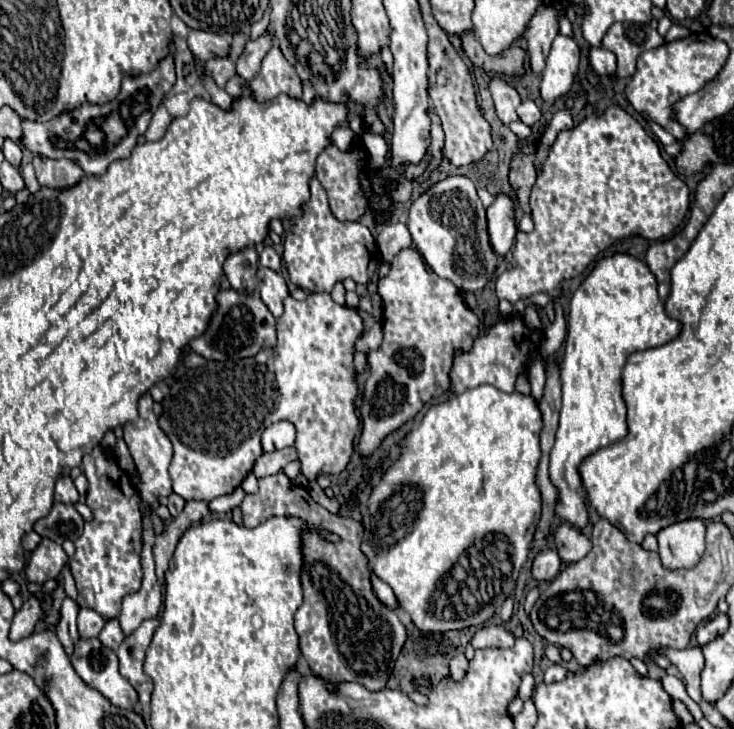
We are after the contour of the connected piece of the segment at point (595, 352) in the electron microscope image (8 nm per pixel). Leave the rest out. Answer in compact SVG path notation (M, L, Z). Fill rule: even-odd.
M614 254L596 264L596 268L588 274L582 286L576 290L570 302L570 318L568 318L568 336L562 358L562 410L560 410L560 426L556 432L556 444L550 454L550 482L558 490L556 500L556 516L566 520L570 526L582 530L588 524L588 506L586 506L586 490L582 486L582 478L578 466L582 460L596 450L610 446L622 440L628 434L626 424L626 404L622 398L622 370L626 358L638 350L662 346L674 340L680 334L682 324L678 320L666 316L664 304L658 298L658 282L646 264L628 254Z

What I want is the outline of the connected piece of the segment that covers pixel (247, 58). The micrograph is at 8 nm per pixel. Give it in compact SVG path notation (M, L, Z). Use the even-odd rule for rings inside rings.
M264 32L258 40L248 42L242 50L242 54L236 60L236 74L244 80L244 92L248 90L248 84L254 80L254 76L260 72L260 64L262 58L266 56L266 52L272 48L272 40L270 36Z

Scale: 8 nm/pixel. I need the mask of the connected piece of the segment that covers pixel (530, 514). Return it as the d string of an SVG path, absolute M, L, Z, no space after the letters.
M480 384L476 388L464 390L462 394L450 396L446 402L438 402L428 408L422 422L406 434L400 444L400 452L396 460L384 470L380 482L374 486L368 506L364 508L364 540L362 552L366 552L370 560L370 570L376 572L398 596L400 608L408 612L414 624L424 632L446 632L446 630L460 630L466 626L480 626L490 616L496 614L500 604L514 592L514 584L522 564L528 560L530 542L534 536L534 524L540 520L542 512L542 496L536 484L536 470L540 462L540 430L542 430L542 414L532 396L524 396L520 392L500 392L494 386Z

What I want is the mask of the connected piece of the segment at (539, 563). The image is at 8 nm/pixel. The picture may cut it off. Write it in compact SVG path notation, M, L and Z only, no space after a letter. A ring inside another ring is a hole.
M548 546L540 550L532 560L532 578L538 582L550 582L560 572L560 566L562 566L562 560L558 560L558 554L554 552L554 548Z

